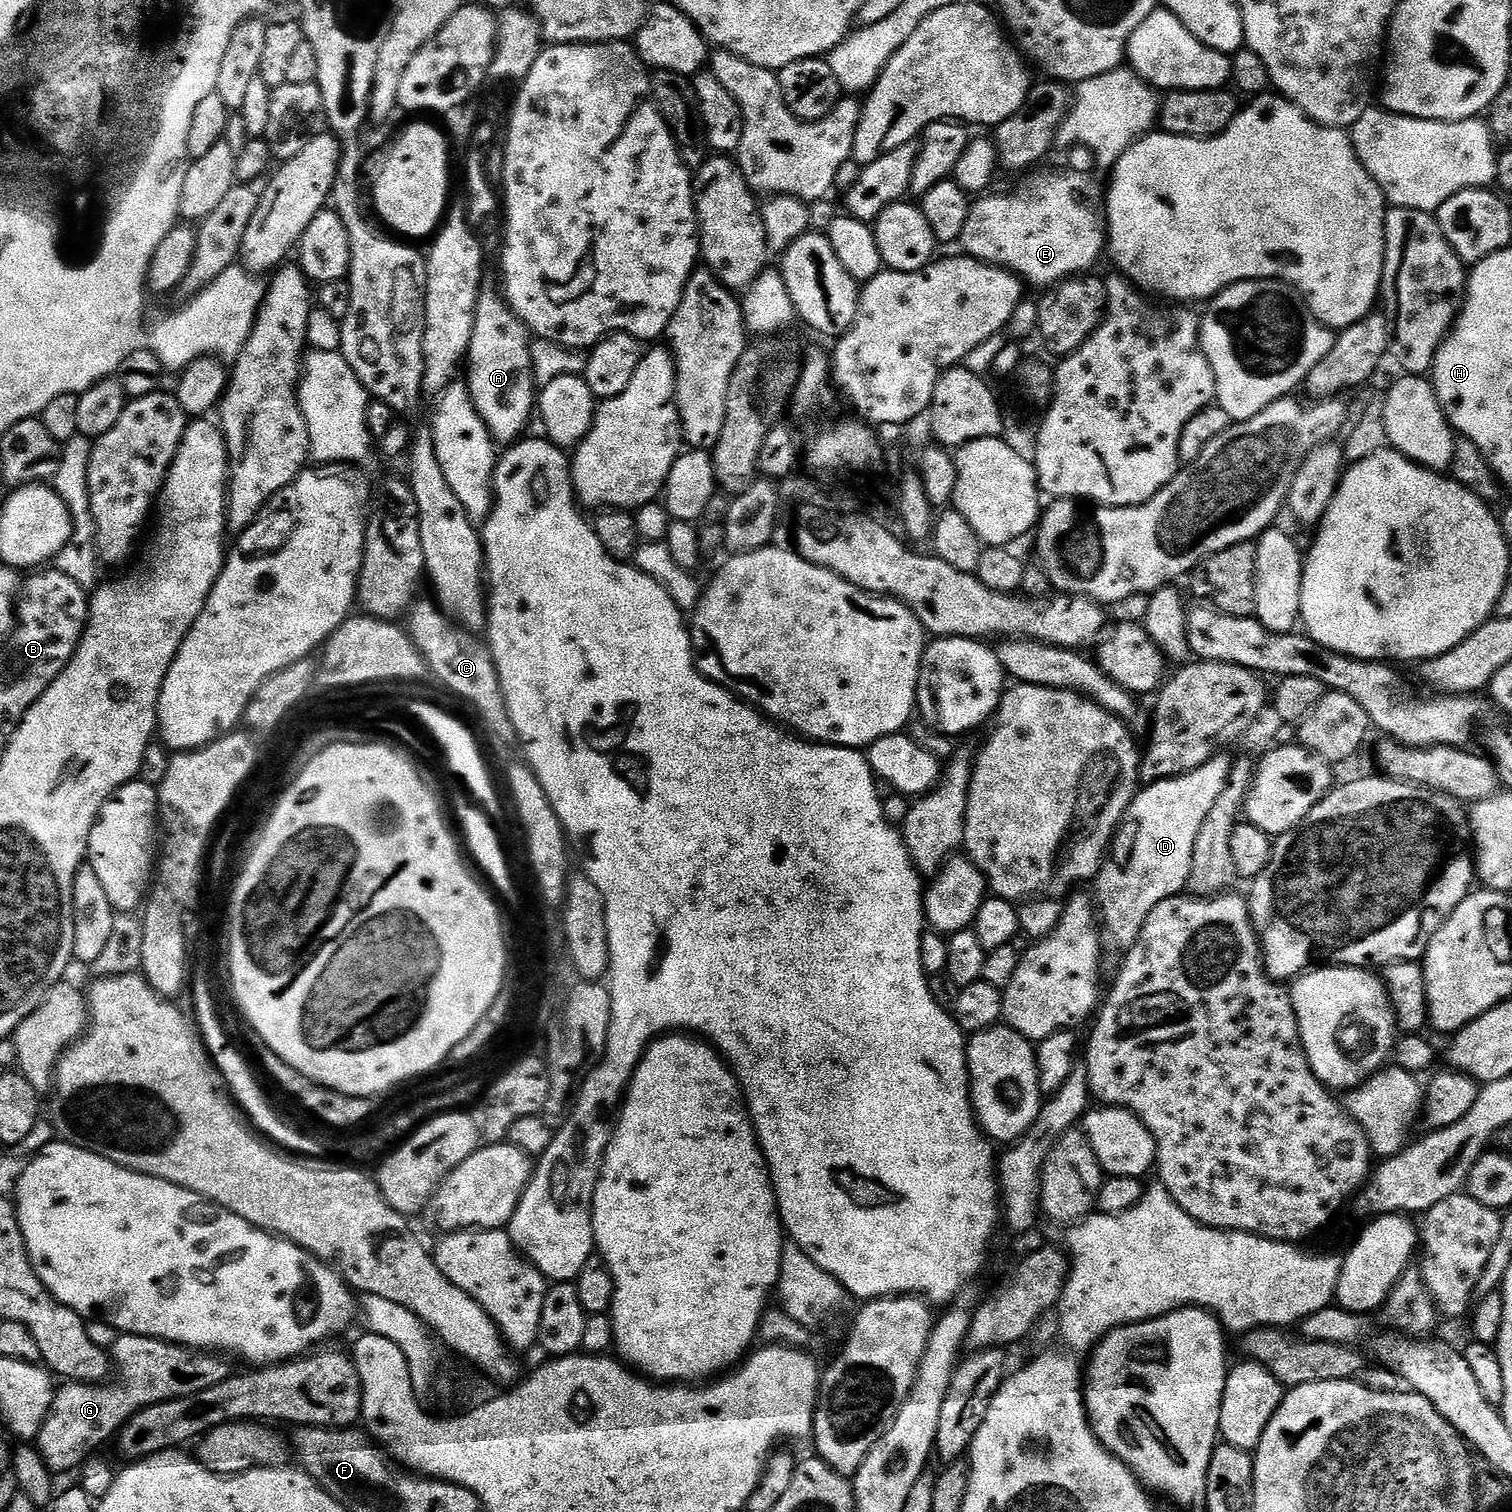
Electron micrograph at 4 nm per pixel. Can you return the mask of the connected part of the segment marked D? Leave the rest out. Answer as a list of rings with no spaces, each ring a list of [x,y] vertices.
[[[1217,754],[1182,776],[1151,781],[1137,791],[1116,827],[1112,846],[1094,881],[1100,943],[1107,955],[1109,952],[1115,958],[1123,957],[1134,946],[1154,906],[1185,891],[1190,858],[1194,856],[1194,838],[1198,838],[1198,830],[1202,830],[1202,822],[1210,814],[1210,806],[1222,794],[1222,786],[1228,784],[1232,766],[1231,759]]]

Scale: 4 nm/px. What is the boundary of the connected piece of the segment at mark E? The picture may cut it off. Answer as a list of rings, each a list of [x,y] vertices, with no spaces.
[[[1035,172],[1028,174],[1033,176],[1025,175],[1020,188],[1005,196],[977,199],[980,201],[968,209],[959,243],[975,260],[1007,268],[1025,285],[1047,290],[1095,269],[1092,267],[1106,252],[1106,220],[1102,215],[1101,189],[1096,189],[1086,173]]]

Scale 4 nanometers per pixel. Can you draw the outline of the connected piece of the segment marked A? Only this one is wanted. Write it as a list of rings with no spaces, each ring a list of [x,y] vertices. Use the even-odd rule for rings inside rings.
[[[481,291],[476,321],[466,357],[470,398],[497,445],[508,446],[525,435],[538,404],[538,385],[532,374],[532,350],[527,326],[512,312],[499,291]]]

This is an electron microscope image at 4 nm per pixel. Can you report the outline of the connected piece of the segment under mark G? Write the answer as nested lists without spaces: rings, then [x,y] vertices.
[[[121,1334],[118,1338],[118,1342],[114,1342],[114,1346],[110,1350],[111,1359],[114,1361],[114,1378],[109,1379],[102,1384],[78,1384],[75,1382],[64,1382],[55,1389],[52,1397],[52,1408],[48,1412],[48,1417],[44,1420],[44,1429],[38,1437],[38,1447],[42,1455],[44,1455],[45,1461],[53,1473],[60,1474],[63,1468],[76,1468],[79,1469],[81,1465],[85,1463],[104,1443],[111,1441],[113,1437],[119,1433],[120,1429],[124,1427],[124,1423],[134,1415],[135,1412],[140,1412],[144,1408],[149,1408],[152,1404],[158,1402],[166,1402],[167,1400],[173,1400],[174,1398],[186,1398],[190,1394],[199,1394],[201,1390],[210,1390],[210,1386],[218,1386],[218,1382],[226,1382],[226,1378],[233,1375],[234,1368],[231,1368],[227,1364],[229,1361],[225,1359],[223,1355],[217,1354],[211,1350],[201,1350],[199,1348],[186,1348],[183,1344],[171,1344],[165,1340],[155,1340],[149,1336],[129,1336],[127,1334]]]

